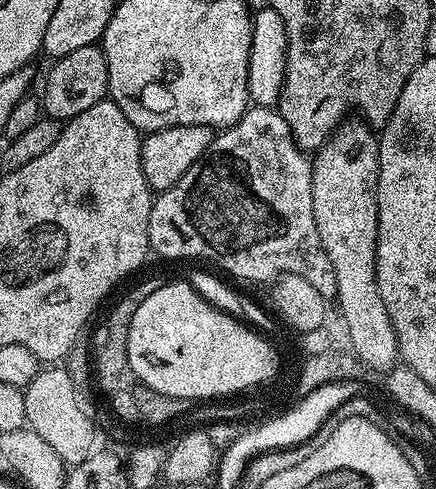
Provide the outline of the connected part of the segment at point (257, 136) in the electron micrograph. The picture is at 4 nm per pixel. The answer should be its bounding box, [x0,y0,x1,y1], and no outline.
[149,106,337,301]

